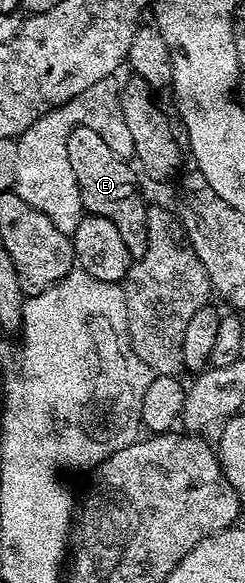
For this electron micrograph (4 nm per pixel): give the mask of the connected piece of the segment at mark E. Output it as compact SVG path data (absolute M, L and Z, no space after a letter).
M78 126L69 136L69 164L73 167L73 176L77 176L77 188L81 192L83 209L87 214L105 216L117 227L117 232L125 240L125 248L129 248L132 259L138 260L145 256L147 247L147 207L139 195L139 186L135 183L135 174L131 171L132 163L119 158L93 132L93 128Z

